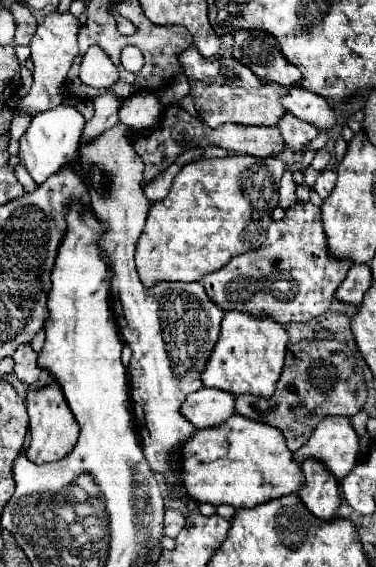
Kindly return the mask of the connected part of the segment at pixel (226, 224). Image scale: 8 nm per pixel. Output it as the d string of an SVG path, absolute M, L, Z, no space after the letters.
M248 155L184 165L166 199L150 207L146 227L138 239L136 267L142 285L150 289L162 281L200 281L204 275L222 269L232 257L258 249L266 241L272 211L278 205L284 169L286 165L278 157L258 159Z

